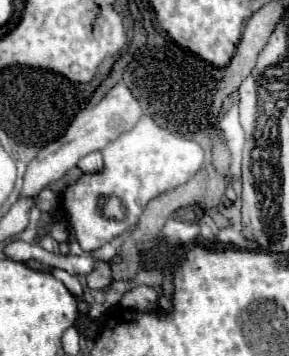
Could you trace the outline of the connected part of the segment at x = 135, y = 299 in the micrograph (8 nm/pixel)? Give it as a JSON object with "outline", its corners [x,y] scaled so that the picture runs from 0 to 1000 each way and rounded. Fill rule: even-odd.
{"outline":[[[484,801],[484,806],[464,806],[450,817],[436,817],[422,829],[422,846],[415,857],[422,862],[443,862],[443,868],[471,868],[471,874],[526,874],[540,868],[540,817],[512,801]]]}

